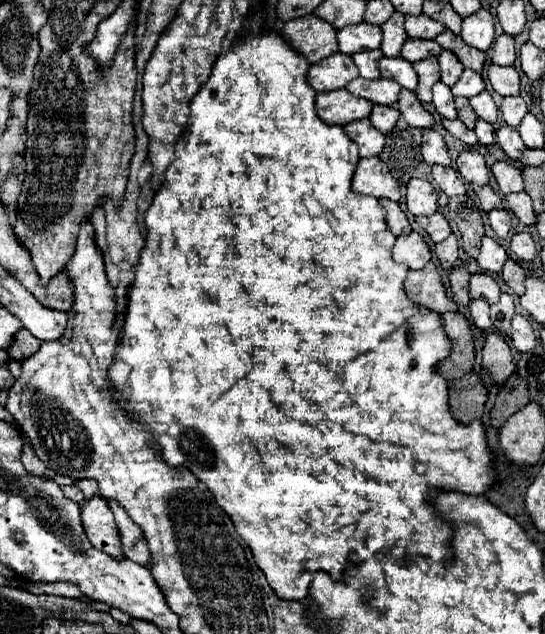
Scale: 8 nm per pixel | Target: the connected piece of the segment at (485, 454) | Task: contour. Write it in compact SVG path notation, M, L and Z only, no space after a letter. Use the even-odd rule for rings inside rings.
M252 19L246 23L246 35L218 57L204 89L190 103L184 143L178 145L176 159L168 167L166 179L146 213L146 247L128 293L122 339L114 357L122 365L112 365L114 387L126 397L126 409L156 435L164 449L164 459L172 467L184 465L206 483L216 503L230 515L238 535L250 547L254 563L266 575L272 591L288 601L308 599L308 587L316 573L328 573L334 581L342 581L350 565L360 563L364 567L362 561L370 557L387 558L390 563L384 567L404 567L402 563L410 555L440 559L450 565L454 559L450 547L454 525L432 507L432 495L436 495L436 489L476 497L486 495L498 477L492 467L494 455L488 447L484 423L474 419L464 425L452 419L448 381L436 373L438 363L452 349L440 313L414 305L406 297L404 279L408 267L394 263L390 253L396 235L388 229L378 199L352 193L352 175L360 161L356 143L344 135L340 125L326 125L316 115L316 91L306 81L308 67L310 63L304 63L296 51L288 51L288 43L276 31L258 29ZM140 403L142 407L144 403L150 405L150 423L142 413L138 419Z

